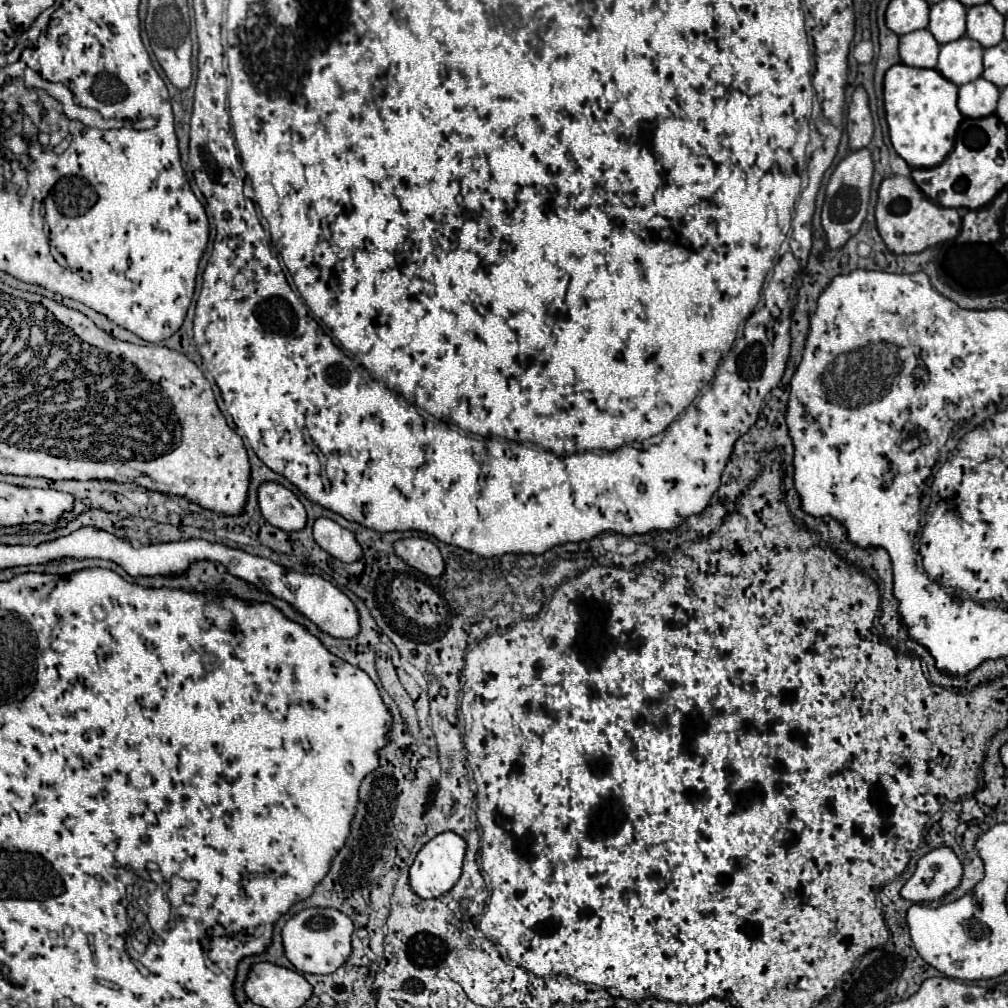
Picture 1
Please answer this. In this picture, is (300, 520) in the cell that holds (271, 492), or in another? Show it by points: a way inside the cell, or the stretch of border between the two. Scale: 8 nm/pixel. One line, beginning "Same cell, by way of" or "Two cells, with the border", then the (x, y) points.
Same cell, by way of (263, 490), (277, 518)

